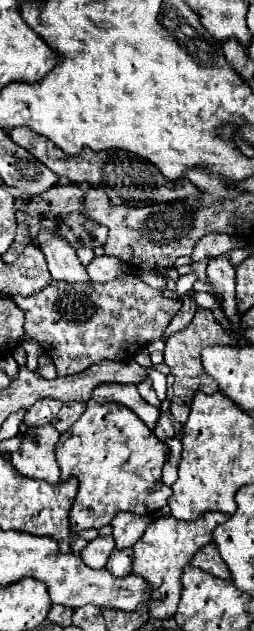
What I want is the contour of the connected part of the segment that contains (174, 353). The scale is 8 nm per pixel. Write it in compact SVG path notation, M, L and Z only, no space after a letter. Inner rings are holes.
M198 308L198 312L194 314L192 322L190 322L184 330L172 334L172 336L166 340L164 362L168 364L168 368L170 368L172 376L174 376L174 398L172 398L170 412L172 412L174 420L176 420L180 426L186 422L186 418L188 418L188 414L190 414L192 398L194 398L194 394L196 394L198 390L208 392L208 394L218 392L218 388L210 384L212 380L208 378L208 374L204 372L202 362L200 362L200 352L202 352L202 348L206 348L206 346L238 346L238 342L236 342L234 338L230 338L230 336L222 330L222 326L216 322L214 314L212 314L210 310L206 310L206 308Z

